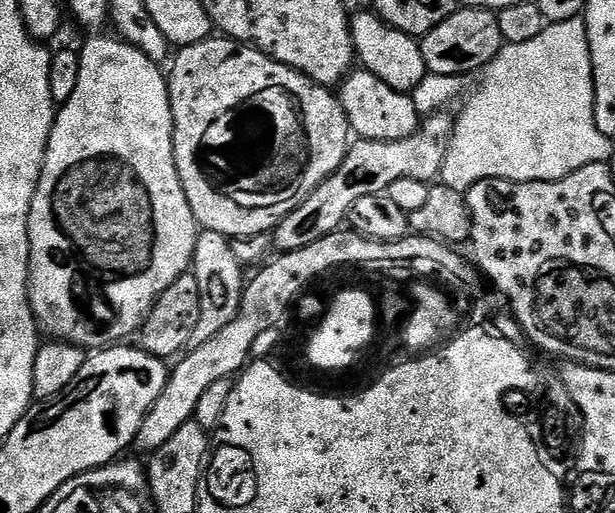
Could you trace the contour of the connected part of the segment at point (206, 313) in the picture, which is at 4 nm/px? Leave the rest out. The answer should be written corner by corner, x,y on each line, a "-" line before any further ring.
208,231
198,232
195,251
193,252
193,264
191,271
195,279
199,279
199,323
195,323
195,331
191,331
191,339
188,343
189,349
199,347
207,343
207,339
212,339
231,323
231,319
237,317
239,303
241,302
241,292
245,290
247,284
246,274
239,259
235,259
230,238
221,233
211,233

